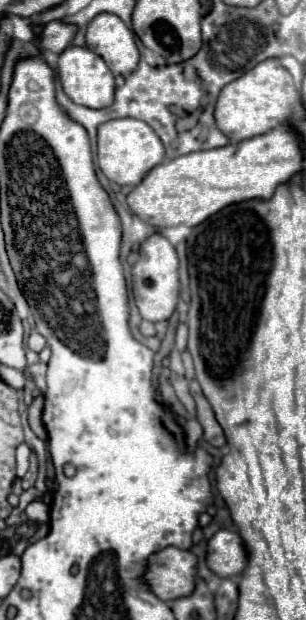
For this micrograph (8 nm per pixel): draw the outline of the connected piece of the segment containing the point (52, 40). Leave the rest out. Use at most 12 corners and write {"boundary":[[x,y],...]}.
{"boundary":[[48,22],[34,42],[42,50],[64,52],[76,26]]}

